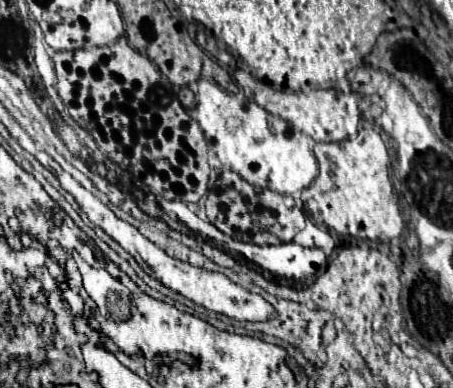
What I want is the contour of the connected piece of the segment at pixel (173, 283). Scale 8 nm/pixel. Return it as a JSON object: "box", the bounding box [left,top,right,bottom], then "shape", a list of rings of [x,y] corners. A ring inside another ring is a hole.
{"box":[156,271,276,321],"shape":[[[216,271],[212,275],[156,275],[156,279],[162,281],[166,287],[170,287],[172,291],[178,291],[180,295],[188,297],[190,301],[210,311],[234,317],[238,321],[270,321],[276,317],[276,309],[262,295],[250,293],[248,289],[232,283],[226,275]]]}

